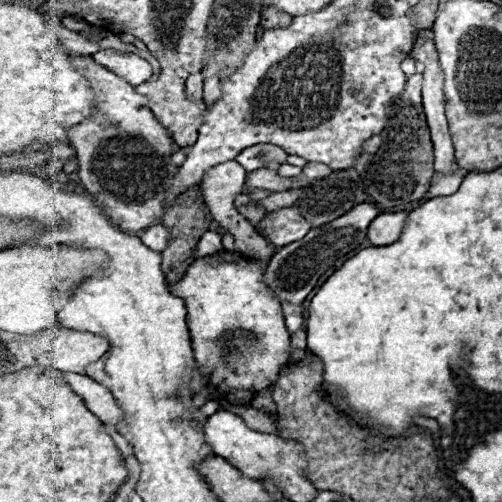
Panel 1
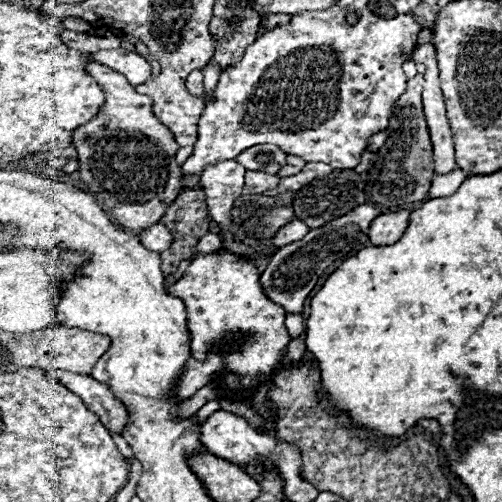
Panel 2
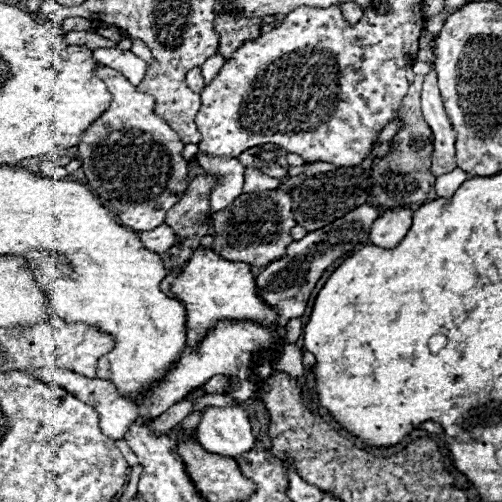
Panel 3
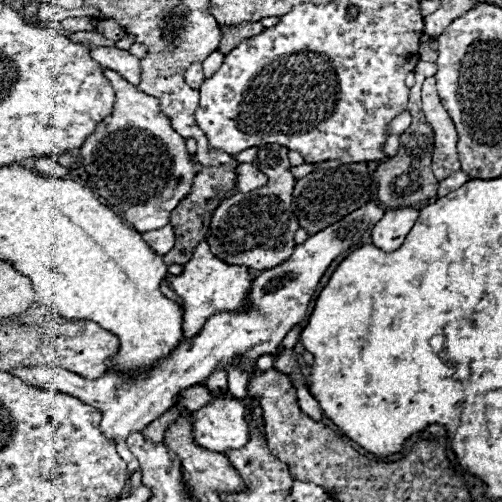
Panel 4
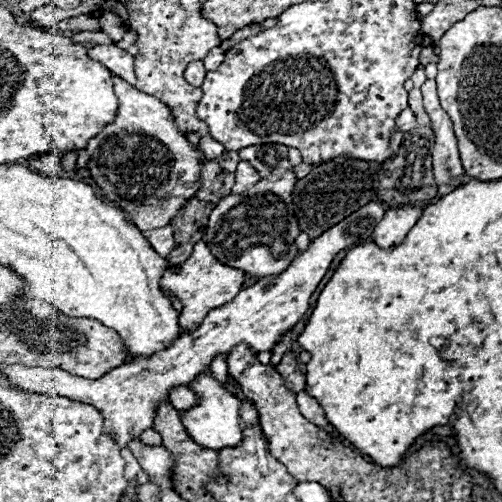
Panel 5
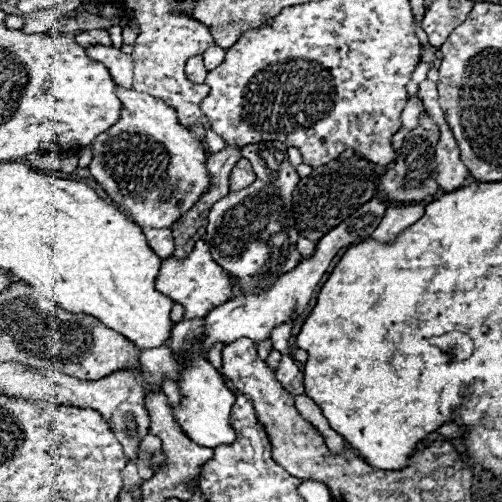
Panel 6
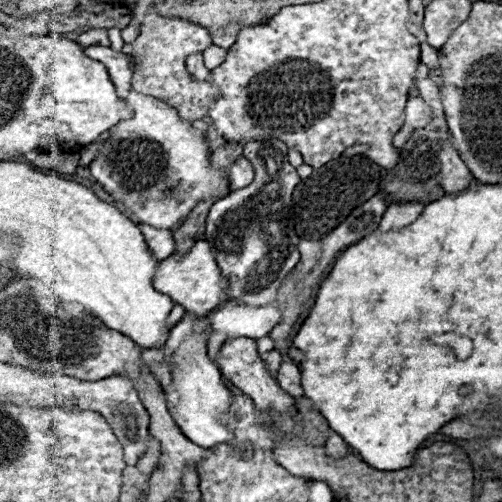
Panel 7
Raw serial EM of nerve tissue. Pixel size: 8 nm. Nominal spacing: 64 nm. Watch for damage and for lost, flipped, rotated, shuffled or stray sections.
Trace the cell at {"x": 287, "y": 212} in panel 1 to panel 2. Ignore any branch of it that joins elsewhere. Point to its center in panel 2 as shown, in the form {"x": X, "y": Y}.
{"x": 296, "y": 230}

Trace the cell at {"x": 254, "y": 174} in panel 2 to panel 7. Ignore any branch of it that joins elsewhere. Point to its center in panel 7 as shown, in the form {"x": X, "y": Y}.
{"x": 241, "y": 172}

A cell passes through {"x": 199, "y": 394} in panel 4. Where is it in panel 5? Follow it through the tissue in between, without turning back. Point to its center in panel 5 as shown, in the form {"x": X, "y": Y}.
{"x": 182, "y": 398}

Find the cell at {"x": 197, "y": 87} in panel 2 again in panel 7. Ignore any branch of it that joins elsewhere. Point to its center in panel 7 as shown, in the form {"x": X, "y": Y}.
{"x": 196, "y": 66}

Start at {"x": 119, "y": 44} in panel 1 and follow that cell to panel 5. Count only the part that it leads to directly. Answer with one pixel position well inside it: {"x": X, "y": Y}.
{"x": 90, "y": 39}

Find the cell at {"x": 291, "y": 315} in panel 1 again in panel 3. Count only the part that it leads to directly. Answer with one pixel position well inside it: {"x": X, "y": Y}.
{"x": 295, "y": 329}

